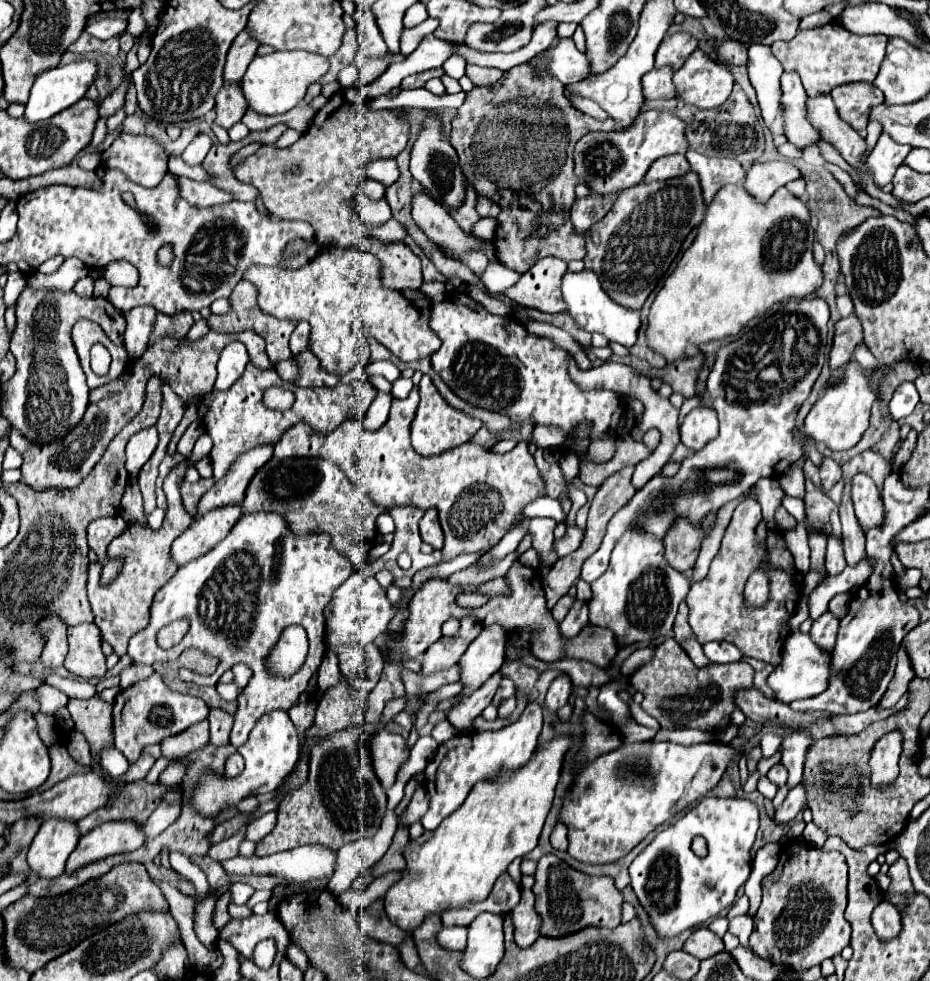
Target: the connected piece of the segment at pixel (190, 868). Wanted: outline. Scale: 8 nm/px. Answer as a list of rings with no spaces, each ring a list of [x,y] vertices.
[[[171,853],[169,855],[169,861],[171,861],[171,867],[181,877],[185,877],[187,881],[191,881],[197,887],[199,901],[202,901],[207,896],[207,891],[209,891],[209,883],[207,883],[207,877],[205,877],[203,869],[199,865],[191,863],[191,859],[189,857],[183,857],[181,853]]]

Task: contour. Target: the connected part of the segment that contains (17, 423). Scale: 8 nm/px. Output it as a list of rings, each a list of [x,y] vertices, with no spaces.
[[[27,285],[17,299],[17,325],[11,337],[11,353],[17,359],[17,371],[1,385],[1,415],[11,427],[39,445],[67,435],[81,421],[89,405],[85,375],[69,339],[77,319],[99,323],[113,343],[123,343],[123,313],[103,297],[85,299],[73,291],[35,291]]]

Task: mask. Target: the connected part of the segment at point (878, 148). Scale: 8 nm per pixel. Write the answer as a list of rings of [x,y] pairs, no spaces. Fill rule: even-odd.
[[[883,133],[873,147],[871,155],[867,157],[867,167],[873,171],[873,181],[877,187],[891,183],[897,167],[903,163],[907,153],[911,151],[909,145],[895,143],[887,133]]]

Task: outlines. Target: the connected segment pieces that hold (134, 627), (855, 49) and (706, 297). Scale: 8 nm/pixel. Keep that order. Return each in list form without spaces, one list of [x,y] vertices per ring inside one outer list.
[[[179,463],[163,482],[168,508],[159,531],[151,531],[147,525],[129,525],[123,535],[113,539],[107,547],[107,555],[111,559],[121,559],[121,571],[109,585],[101,585],[101,565],[89,565],[89,603],[95,613],[95,625],[101,629],[105,641],[115,649],[121,657],[127,653],[129,639],[149,623],[149,609],[155,593],[175,575],[177,565],[171,559],[171,543],[193,523],[193,517],[181,505],[179,483],[183,481],[185,469],[189,465]]]
[[[829,23],[817,29],[801,29],[791,41],[773,43],[773,53],[783,63],[785,71],[799,73],[807,95],[827,95],[833,87],[845,83],[871,83],[885,57],[885,43],[885,35],[855,35],[839,23]]]
[[[743,185],[723,187],[707,207],[693,245],[681,257],[677,269],[667,277],[663,289],[653,301],[649,313],[647,341],[653,351],[661,353],[669,363],[683,359],[689,349],[713,339],[737,335],[749,321],[763,317],[773,305],[787,299],[803,299],[815,293],[823,283],[823,271],[813,259],[815,231],[809,223],[809,209],[785,187],[781,187],[769,203],[755,201]]]

